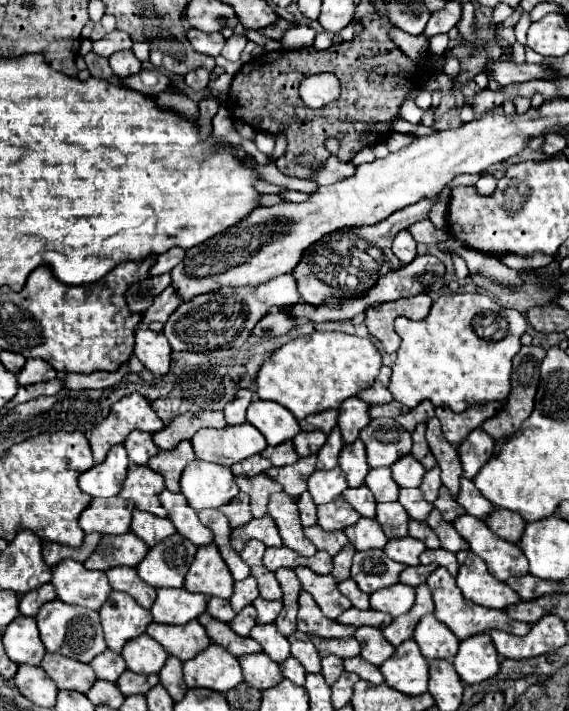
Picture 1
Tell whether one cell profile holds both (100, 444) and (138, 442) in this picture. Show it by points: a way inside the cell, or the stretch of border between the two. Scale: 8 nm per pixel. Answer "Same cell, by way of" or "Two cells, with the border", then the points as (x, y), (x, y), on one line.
Two cells, with the border (124, 444), (125, 439), (127, 439), (131, 431), (141, 430), (152, 434)

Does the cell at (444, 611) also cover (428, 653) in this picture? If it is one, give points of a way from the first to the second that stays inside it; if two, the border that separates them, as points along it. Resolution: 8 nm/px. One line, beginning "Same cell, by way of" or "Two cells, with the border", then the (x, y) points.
Two cells, with the border (433, 614), (435, 614), (435, 617), (439, 619), (441, 623), (444, 623), (460, 640)

